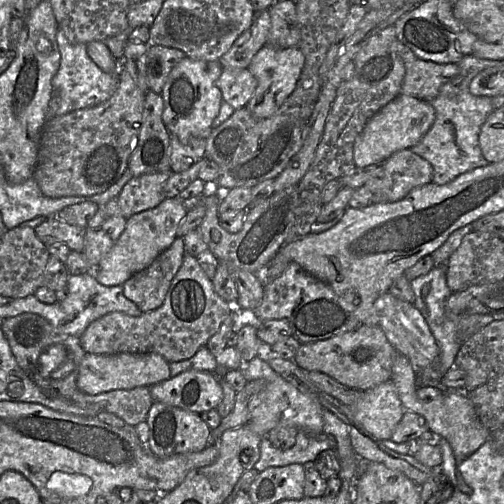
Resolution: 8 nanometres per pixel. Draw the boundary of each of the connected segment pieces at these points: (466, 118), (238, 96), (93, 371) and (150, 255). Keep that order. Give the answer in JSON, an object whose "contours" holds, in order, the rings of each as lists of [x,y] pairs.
{"contours":[[[[473,55],[463,57],[457,63],[459,73],[442,85],[438,95],[429,102],[435,110],[435,120],[420,142],[410,150],[431,164],[432,182],[437,185],[445,185],[464,173],[490,164],[481,153],[479,135],[482,125],[494,108],[490,97],[471,94],[469,85],[482,70],[496,65],[496,61],[501,60],[483,59]]],[[[248,68],[226,69],[216,81],[222,92],[223,100],[235,110],[247,107],[257,87],[257,79]]],[[[124,352],[109,355],[86,353],[80,363],[77,387],[84,393],[95,395],[116,389],[151,387],[170,378],[169,362],[157,353]]],[[[179,197],[166,198],[158,206],[127,218],[125,230],[94,270],[94,277],[104,286],[122,285],[135,273],[148,267],[177,237],[179,224],[187,213]]]]}

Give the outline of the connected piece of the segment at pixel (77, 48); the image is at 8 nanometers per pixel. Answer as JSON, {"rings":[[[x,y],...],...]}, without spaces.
{"rings":[[[57,30],[56,39],[61,55],[59,69],[52,80],[52,96],[60,98],[56,115],[62,116],[69,112],[91,108],[107,101],[116,91],[118,76],[116,73],[106,73],[89,57],[85,43],[73,44],[65,33]]]}

